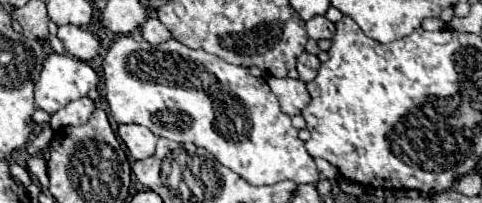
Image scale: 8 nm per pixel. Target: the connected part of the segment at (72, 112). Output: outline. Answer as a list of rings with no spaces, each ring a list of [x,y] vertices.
[[[82,97],[82,99],[68,103],[60,111],[56,111],[52,115],[50,127],[60,129],[60,127],[68,127],[68,125],[82,125],[90,119],[92,113],[94,113],[94,101],[90,97]]]

